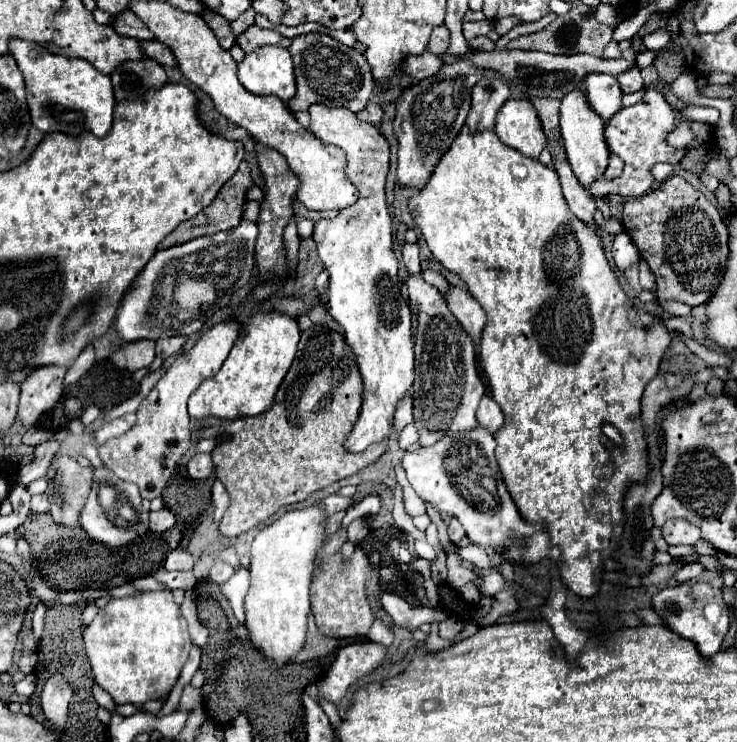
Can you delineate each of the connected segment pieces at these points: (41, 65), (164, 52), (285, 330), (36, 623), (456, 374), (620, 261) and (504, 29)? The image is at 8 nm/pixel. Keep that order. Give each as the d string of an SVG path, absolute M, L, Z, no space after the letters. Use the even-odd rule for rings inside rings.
M10 39L10 55L22 69L26 83L26 101L30 107L30 119L42 133L70 133L92 131L96 137L104 137L112 125L114 91L108 75L96 71L86 59L70 59L62 55L50 55L50 51L38 47L38 43Z
M140 41L140 49L144 51L146 57L152 57L160 65L174 65L176 67L176 59L174 59L172 51L166 45L162 45L160 41Z
M256 303L252 307L246 307L246 311L242 313L242 325L244 327L240 331L240 337L234 343L222 369L212 379L206 379L190 395L188 399L190 419L194 421L202 421L206 417L240 419L266 413L274 405L274 395L296 355L296 347L300 341L298 321L276 311L264 313L258 309Z
M38 605L32 615L32 627L34 627L34 637L38 641L42 637L42 627L44 627L44 607L42 605Z
M422 275L410 277L408 303L418 311L418 329L414 335L416 379L412 385L414 423L420 433L420 445L430 447L446 435L476 427L476 409L484 395L484 383L476 369L476 347L462 325L450 315L440 291L428 285Z
M620 233L612 243L612 257L614 257L616 269L624 275L640 259L640 253L638 253L634 241L626 233Z
M504 17L504 19L500 19L500 21L494 23L494 29L496 29L498 35L506 35L506 33L508 33L514 25L518 25L518 23L522 23L522 21L516 19L516 17Z

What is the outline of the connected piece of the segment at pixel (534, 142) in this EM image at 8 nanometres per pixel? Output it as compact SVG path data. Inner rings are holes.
M508 99L496 115L494 133L504 145L526 157L538 157L546 147L542 121L528 99Z

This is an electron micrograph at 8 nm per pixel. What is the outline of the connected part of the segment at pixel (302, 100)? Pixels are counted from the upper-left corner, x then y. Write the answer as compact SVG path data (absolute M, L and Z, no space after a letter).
M308 33L294 37L288 51L294 61L294 73L298 85L294 99L290 99L288 103L292 111L306 111L308 105L312 103L324 103L334 107L346 107L358 113L370 101L374 89L374 77L366 57L358 49L346 47L328 35Z

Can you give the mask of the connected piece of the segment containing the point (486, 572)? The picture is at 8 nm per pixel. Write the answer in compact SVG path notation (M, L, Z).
M474 567L474 571L478 575L482 575L482 579L484 579L480 595L496 595L498 591L506 589L506 581L498 571L494 571L494 569L478 569L478 567Z

